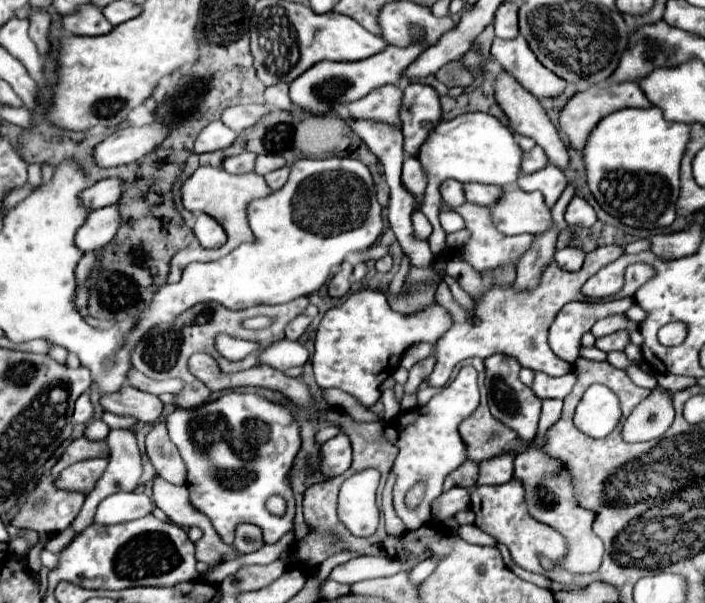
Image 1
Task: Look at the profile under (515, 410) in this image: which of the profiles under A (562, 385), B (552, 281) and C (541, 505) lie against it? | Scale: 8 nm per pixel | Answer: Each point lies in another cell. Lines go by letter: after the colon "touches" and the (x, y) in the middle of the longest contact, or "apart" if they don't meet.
A: touches (535, 394)
B: touches (505, 356)
C: touches (538, 422)

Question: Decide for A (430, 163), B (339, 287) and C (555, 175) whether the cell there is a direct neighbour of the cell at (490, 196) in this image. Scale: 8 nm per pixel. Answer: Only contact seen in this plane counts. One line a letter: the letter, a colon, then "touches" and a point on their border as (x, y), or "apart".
A: touches (485, 184)
B: apart
C: apart

